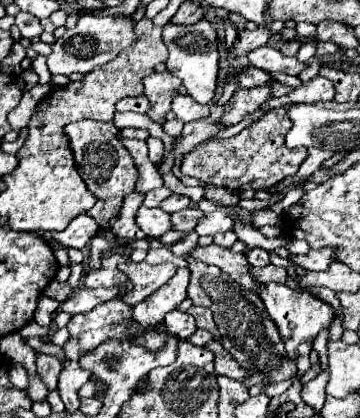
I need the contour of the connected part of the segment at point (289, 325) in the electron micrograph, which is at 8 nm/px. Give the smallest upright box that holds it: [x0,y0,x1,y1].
[257,282,333,360]

